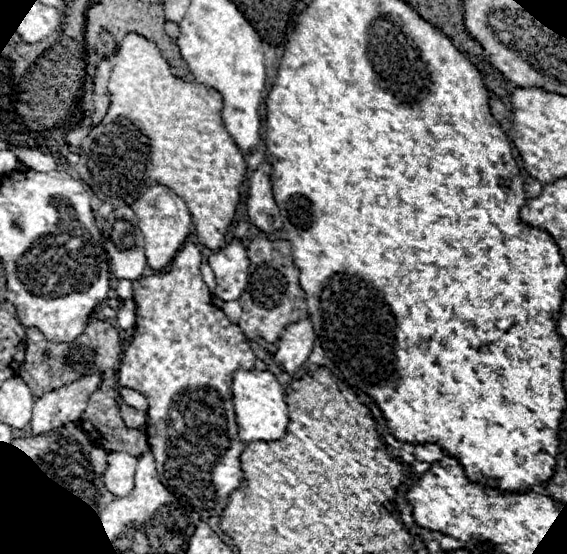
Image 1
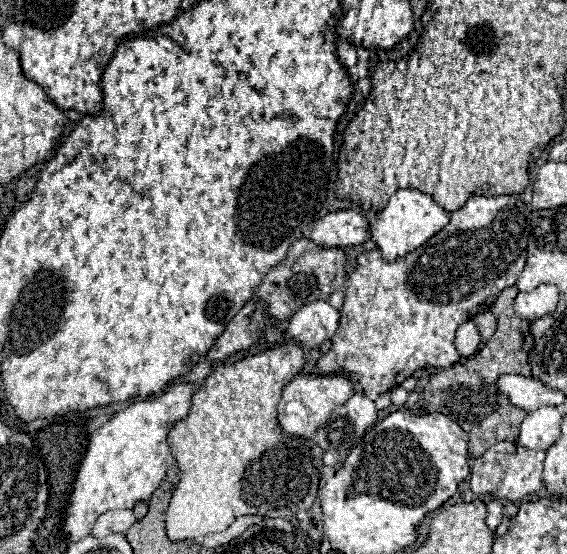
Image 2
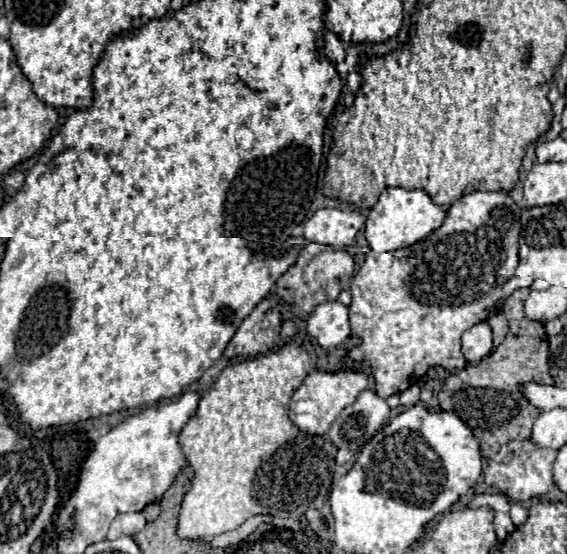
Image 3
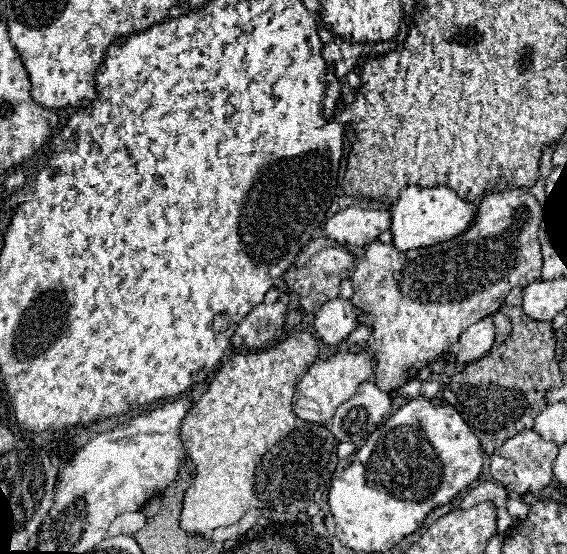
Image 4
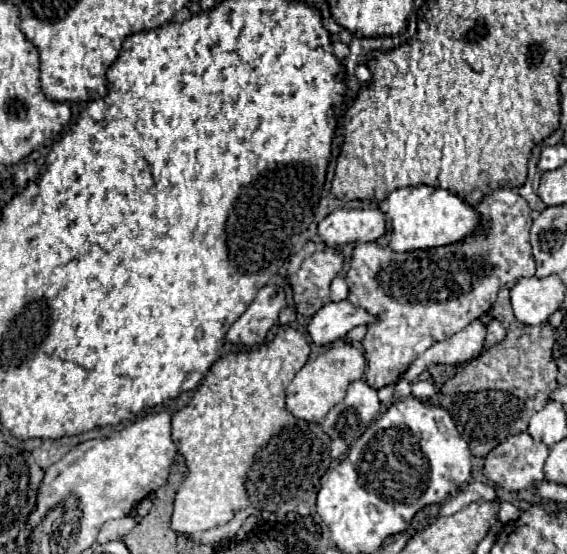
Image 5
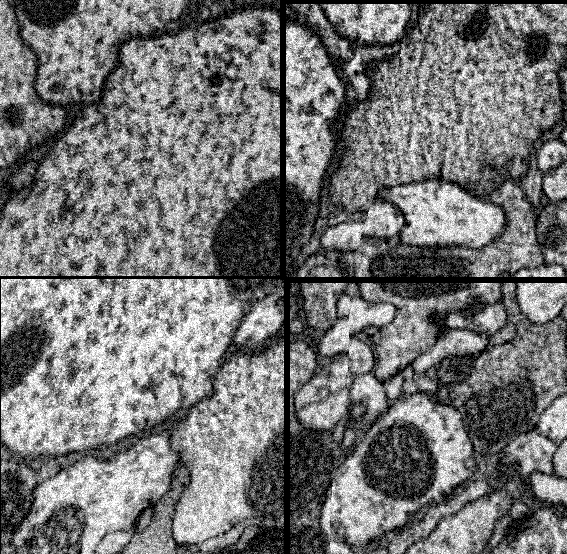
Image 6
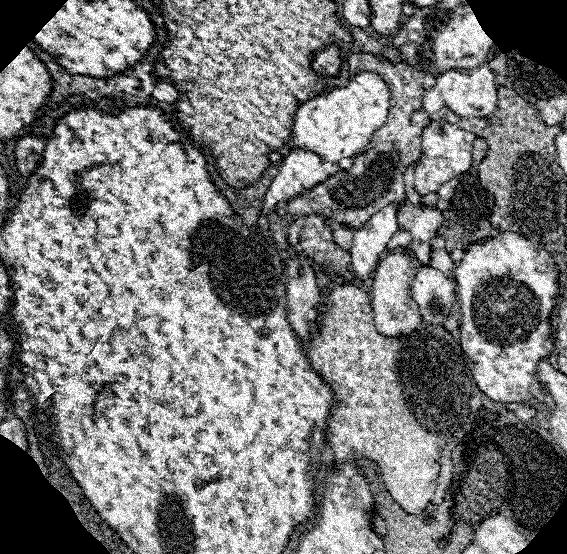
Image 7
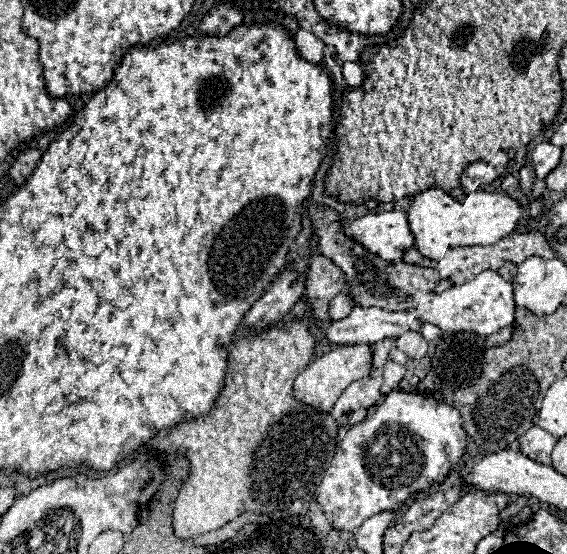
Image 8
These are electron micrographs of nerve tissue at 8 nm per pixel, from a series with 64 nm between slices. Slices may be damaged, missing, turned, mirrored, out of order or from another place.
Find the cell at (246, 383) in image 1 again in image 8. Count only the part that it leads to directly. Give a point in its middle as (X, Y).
(445, 231)

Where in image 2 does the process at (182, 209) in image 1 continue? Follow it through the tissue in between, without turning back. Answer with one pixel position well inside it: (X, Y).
(307, 403)

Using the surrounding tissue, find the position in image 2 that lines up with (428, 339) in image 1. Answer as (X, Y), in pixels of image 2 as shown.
(254, 123)

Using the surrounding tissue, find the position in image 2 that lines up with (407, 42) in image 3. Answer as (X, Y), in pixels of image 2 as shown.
(417, 43)

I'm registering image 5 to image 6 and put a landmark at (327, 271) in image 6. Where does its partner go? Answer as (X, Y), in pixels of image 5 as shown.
(326, 259)

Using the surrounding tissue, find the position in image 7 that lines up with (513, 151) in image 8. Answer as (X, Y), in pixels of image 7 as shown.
(331, 35)

